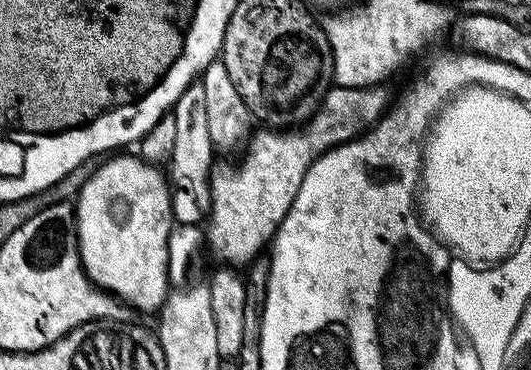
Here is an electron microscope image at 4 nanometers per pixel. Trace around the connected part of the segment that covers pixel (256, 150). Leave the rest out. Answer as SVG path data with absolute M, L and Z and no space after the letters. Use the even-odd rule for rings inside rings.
M334 85L313 118L300 129L288 133L277 129L253 131L248 140L249 148L238 167L214 166L208 177L213 201L213 212L209 215L209 247L214 257L222 259L222 264L235 265L233 263L249 263L264 247L266 250L283 217L287 217L287 209L291 209L291 201L295 201L295 193L299 193L299 185L303 185L310 165L332 147L364 135L386 115L391 107L387 88L385 85Z

